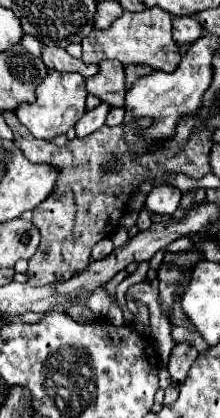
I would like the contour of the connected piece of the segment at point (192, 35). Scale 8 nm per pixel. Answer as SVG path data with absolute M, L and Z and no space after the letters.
M174 17L172 31L176 43L194 43L202 35L202 27L194 17Z

